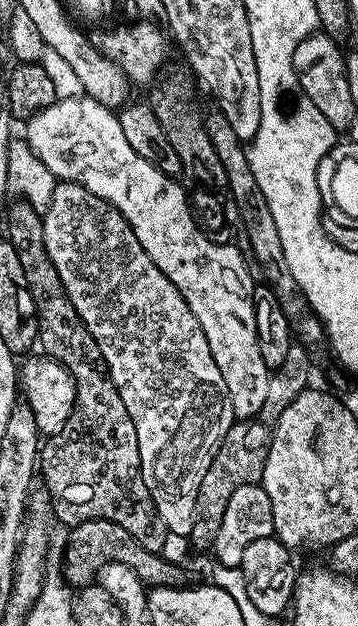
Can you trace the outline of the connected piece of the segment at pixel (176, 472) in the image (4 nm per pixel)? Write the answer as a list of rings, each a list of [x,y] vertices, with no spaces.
[[[58,182],[52,192],[52,204],[48,204],[48,208],[42,214],[42,223],[44,224],[44,248],[48,248],[48,256],[52,256],[52,264],[56,264],[56,272],[60,272],[60,280],[64,280],[64,288],[76,308],[76,312],[80,312],[80,316],[84,320],[88,332],[92,332],[96,344],[100,344],[100,352],[106,361],[106,370],[114,382],[114,387],[118,389],[120,400],[136,428],[142,479],[154,501],[158,521],[166,525],[167,531],[171,534],[189,536],[194,523],[196,492],[200,492],[200,480],[204,480],[204,472],[208,472],[218,445],[222,443],[222,437],[236,421],[232,400],[228,396],[228,388],[224,384],[224,376],[220,376],[220,368],[216,364],[216,360],[212,360],[212,352],[208,348],[208,336],[204,336],[204,328],[200,328],[200,320],[196,320],[192,308],[188,308],[182,292],[175,288],[172,280],[168,280],[168,276],[164,276],[164,272],[160,272],[160,268],[156,268],[156,264],[150,259],[148,252],[144,252],[144,248],[140,244],[140,240],[136,240],[136,232],[132,232],[128,220],[124,220],[122,213],[116,207],[109,206],[103,198],[96,196],[88,188],[81,186],[79,182]]]

